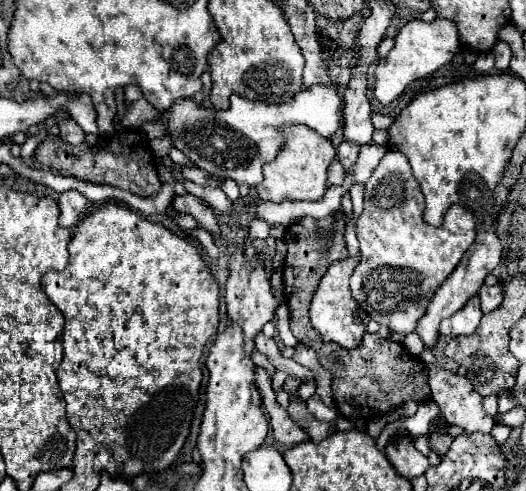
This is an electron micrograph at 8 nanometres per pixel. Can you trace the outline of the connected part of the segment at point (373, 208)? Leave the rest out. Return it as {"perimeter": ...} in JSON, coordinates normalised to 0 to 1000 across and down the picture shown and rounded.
{"perimeter":[[[738,301],[696,371],[692,432],[681,444],[684,538],[665,566],[665,587],[673,611],[696,627],[711,656],[757,680],[787,676],[791,652],[806,644],[814,615],[863,554],[909,473],[905,440],[871,415],[833,464],[817,460],[802,436],[806,395],[783,358],[776,322]]]}

